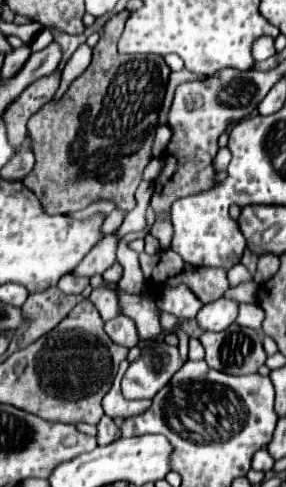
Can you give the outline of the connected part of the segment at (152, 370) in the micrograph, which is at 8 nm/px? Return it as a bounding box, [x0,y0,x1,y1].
[121,341,181,399]

